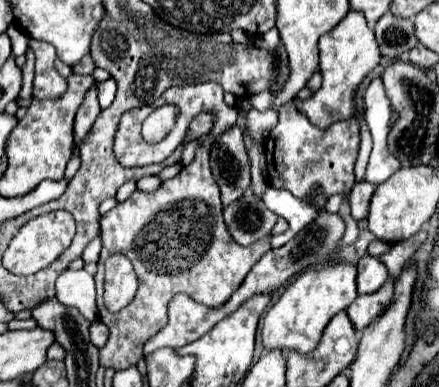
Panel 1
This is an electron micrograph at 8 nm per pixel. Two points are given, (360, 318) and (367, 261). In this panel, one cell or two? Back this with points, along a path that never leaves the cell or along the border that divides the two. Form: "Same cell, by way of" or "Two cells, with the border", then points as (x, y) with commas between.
Two cells, with the border (358, 294), (374, 294), (385, 284), (390, 275)

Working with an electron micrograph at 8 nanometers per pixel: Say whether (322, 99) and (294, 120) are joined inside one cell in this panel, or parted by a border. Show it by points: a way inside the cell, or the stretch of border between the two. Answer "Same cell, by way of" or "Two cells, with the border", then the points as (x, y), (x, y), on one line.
Two cells, with the border (294, 100), (296, 107), (301, 112), (304, 112), (309, 117), (309, 120), (321, 128), (322, 131), (328, 130), (336, 122), (355, 116)

